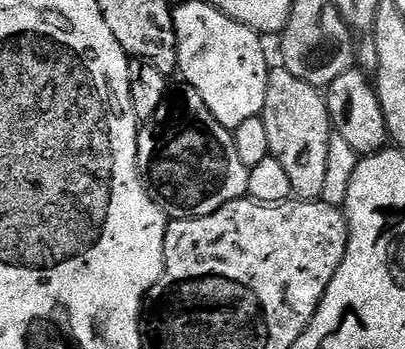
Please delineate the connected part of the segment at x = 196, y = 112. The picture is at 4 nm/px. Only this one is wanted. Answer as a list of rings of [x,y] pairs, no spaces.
[[[188,87],[172,94],[163,111],[140,126],[137,166],[153,202],[173,219],[211,215],[247,194],[249,169],[239,160],[232,132],[211,115],[203,95]]]

